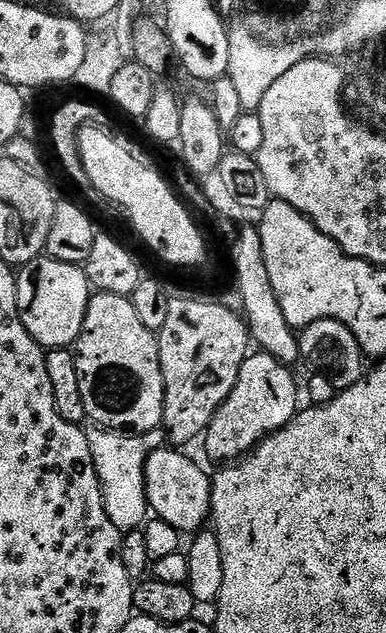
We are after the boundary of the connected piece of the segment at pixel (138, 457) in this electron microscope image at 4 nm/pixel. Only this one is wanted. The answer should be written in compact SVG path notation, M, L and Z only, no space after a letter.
M93 425L90 428L85 431L85 436L91 445L91 457L95 461L101 490L105 493L107 517L122 533L136 531L147 519L147 507L143 502L145 463L150 453L162 446L162 432L160 430L149 431L145 435L134 437L123 431L110 431L107 427Z

